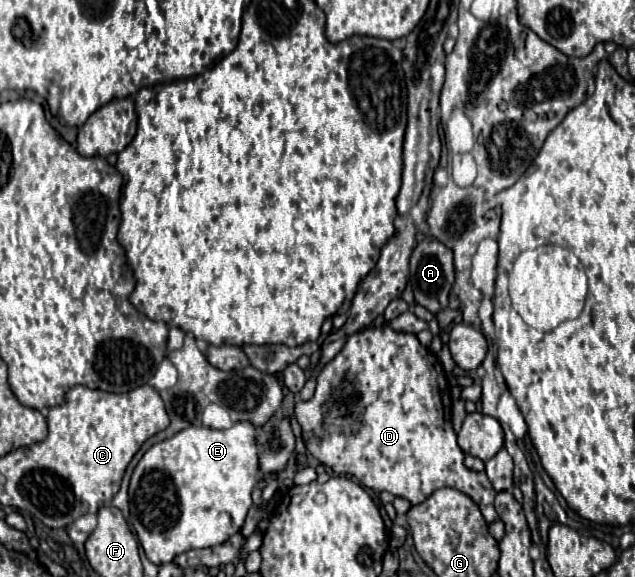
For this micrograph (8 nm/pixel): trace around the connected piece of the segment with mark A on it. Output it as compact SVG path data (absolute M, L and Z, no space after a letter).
M419 239L411 259L409 259L409 285L413 287L415 303L429 309L431 313L439 313L449 303L449 293L453 287L455 269L453 269L453 251L441 245L435 239Z

